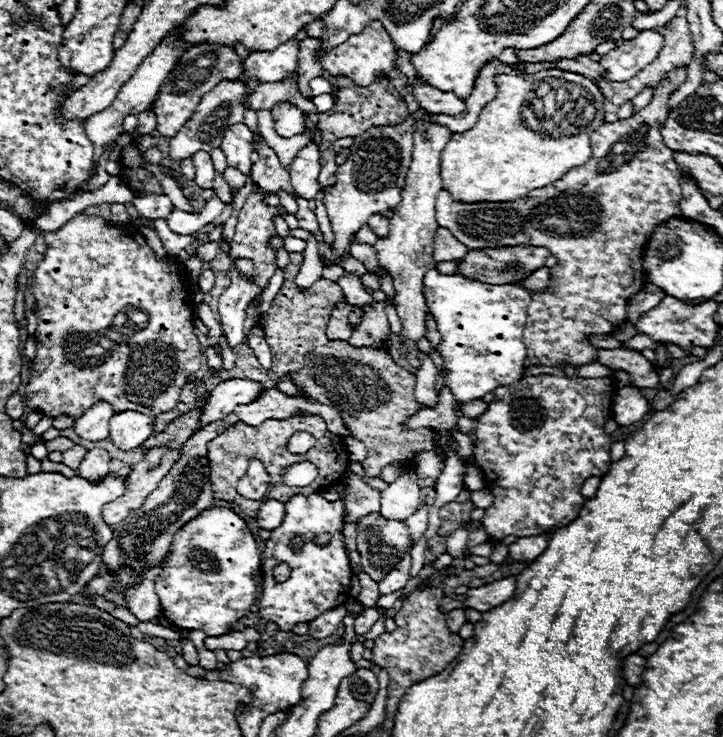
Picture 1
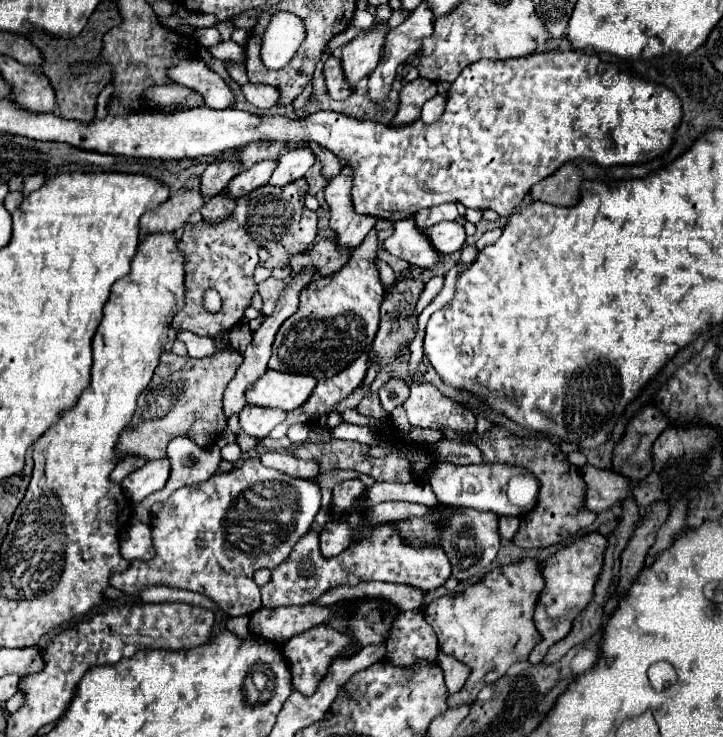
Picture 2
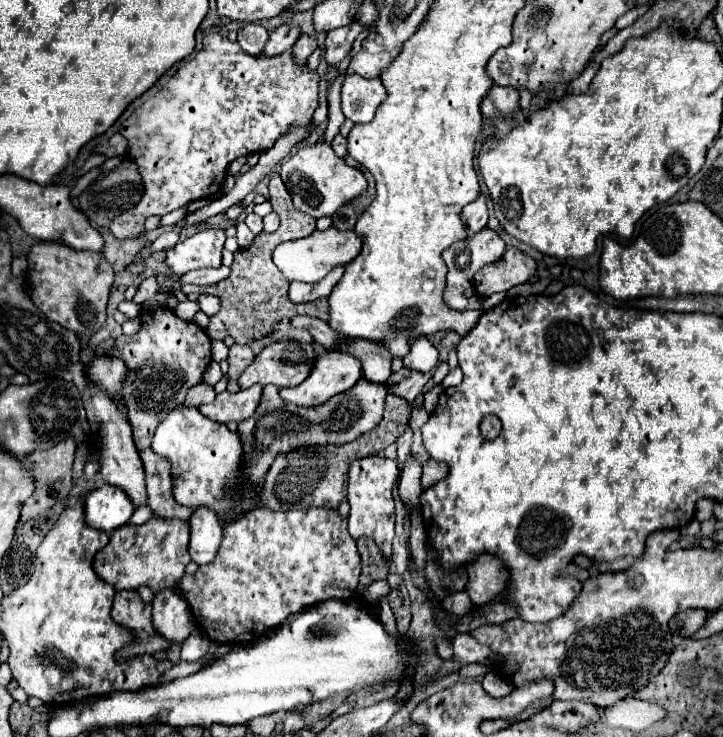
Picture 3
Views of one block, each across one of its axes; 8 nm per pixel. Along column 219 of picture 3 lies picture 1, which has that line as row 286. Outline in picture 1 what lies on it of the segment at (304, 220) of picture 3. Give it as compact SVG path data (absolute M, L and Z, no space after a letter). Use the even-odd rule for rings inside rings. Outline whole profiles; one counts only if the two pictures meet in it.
M296 252L290 256L292 260L284 268L284 286L280 288L264 322L264 338L272 352L270 378L278 380L290 374L294 384L312 394L314 400L338 406L338 410L342 410L342 420L350 434L366 444L368 456L362 462L366 476L380 474L380 468L386 464L406 464L420 452L436 450L434 428L404 428L404 422L410 416L422 408L428 408L414 398L416 376L400 368L386 350L352 348L342 340L328 342L326 324L336 304L344 300L344 294L336 282L328 280L318 280L310 290L300 290L294 278L302 260L294 262L296 256L302 254ZM334 376L338 376L338 380Z

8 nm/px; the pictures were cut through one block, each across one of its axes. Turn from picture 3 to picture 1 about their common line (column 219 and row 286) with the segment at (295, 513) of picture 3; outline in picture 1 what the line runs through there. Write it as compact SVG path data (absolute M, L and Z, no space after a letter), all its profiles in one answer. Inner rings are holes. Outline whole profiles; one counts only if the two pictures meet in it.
M678 66L672 72L666 74L666 78L660 82L658 90L654 92L652 102L642 108L638 114L634 114L632 118L626 120L616 120L616 122L606 122L600 128L596 128L590 136L590 144L592 144L592 160L588 160L588 164L580 166L580 168L572 168L572 172L564 174L560 180L552 182L552 186L548 188L540 188L536 192L530 192L528 196L520 198L520 200L512 200L512 202L472 202L472 204L464 204L464 202L454 202L448 190L442 190L436 196L436 220L442 228L450 230L452 236L462 242L466 248L470 250L480 250L480 248L502 248L502 246L514 246L514 244L530 244L530 246L542 246L548 248L552 252L552 256L558 258L558 266L550 269L552 275L552 284L548 292L542 294L532 294L532 304L528 306L528 328L524 330L524 344L528 348L528 356L524 366L530 364L542 364L542 366L556 366L556 364L592 364L596 360L596 348L592 348L590 344L586 344L584 336L588 334L610 334L614 332L624 320L626 320L626 304L628 298L634 296L636 292L642 290L646 276L642 270L642 250L644 250L644 242L648 240L648 236L652 236L652 232L656 230L656 224L662 224L664 220L670 220L672 216L682 216L680 214L680 198L682 198L682 190L680 190L680 174L678 174L678 164L674 160L674 152L670 148L664 146L662 136L660 136L660 128L664 124L664 120L668 118L668 102L670 96L686 82L686 66Z

